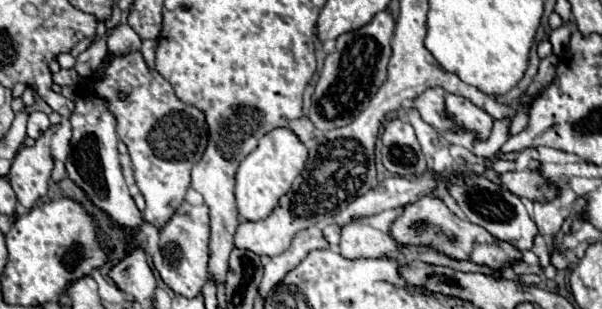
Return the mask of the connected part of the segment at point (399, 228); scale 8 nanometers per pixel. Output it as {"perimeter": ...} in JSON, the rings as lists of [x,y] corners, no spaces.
{"perimeter":[[[423,197],[411,205],[405,207],[405,213],[391,223],[391,237],[401,243],[401,245],[427,245],[433,247],[453,259],[467,259],[467,261],[475,261],[479,265],[489,265],[497,271],[501,271],[503,267],[511,265],[513,259],[519,255],[519,251],[509,245],[503,243],[495,237],[491,237],[483,227],[473,225],[471,221],[463,221],[459,219],[441,199],[437,197]]]}

